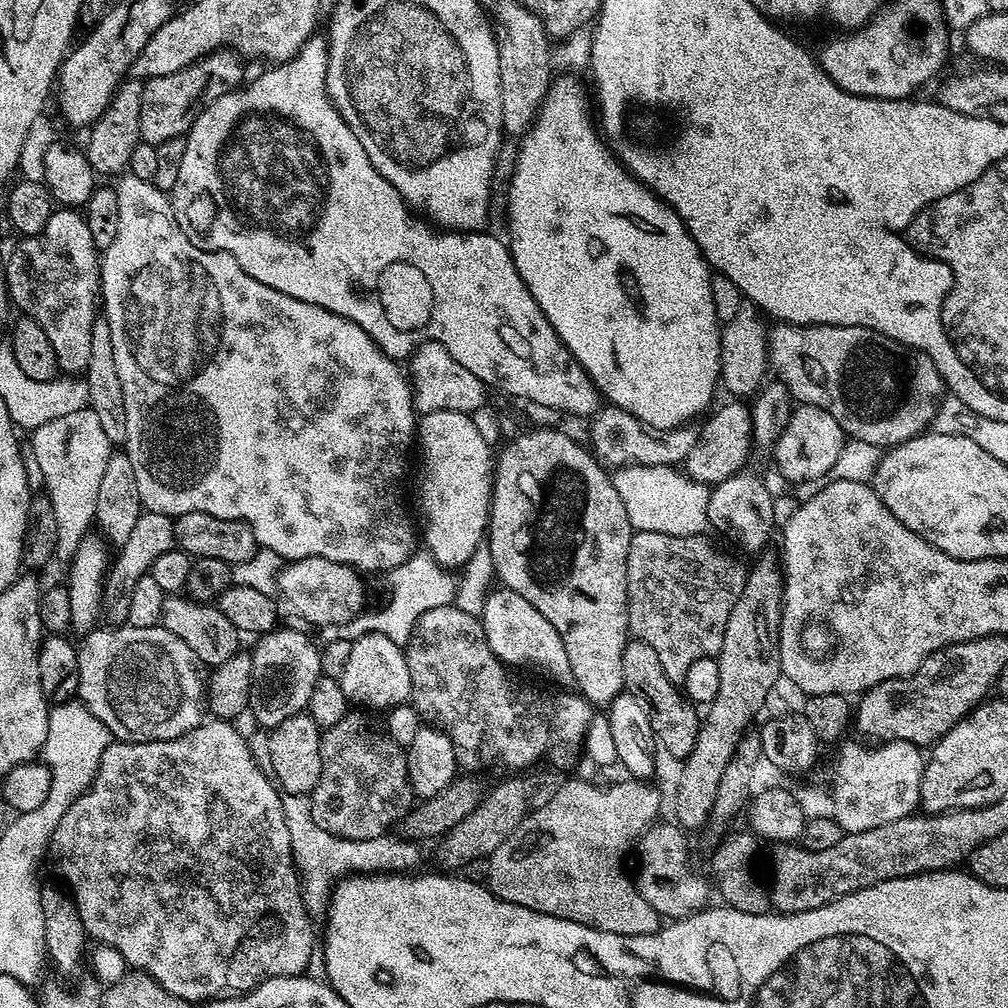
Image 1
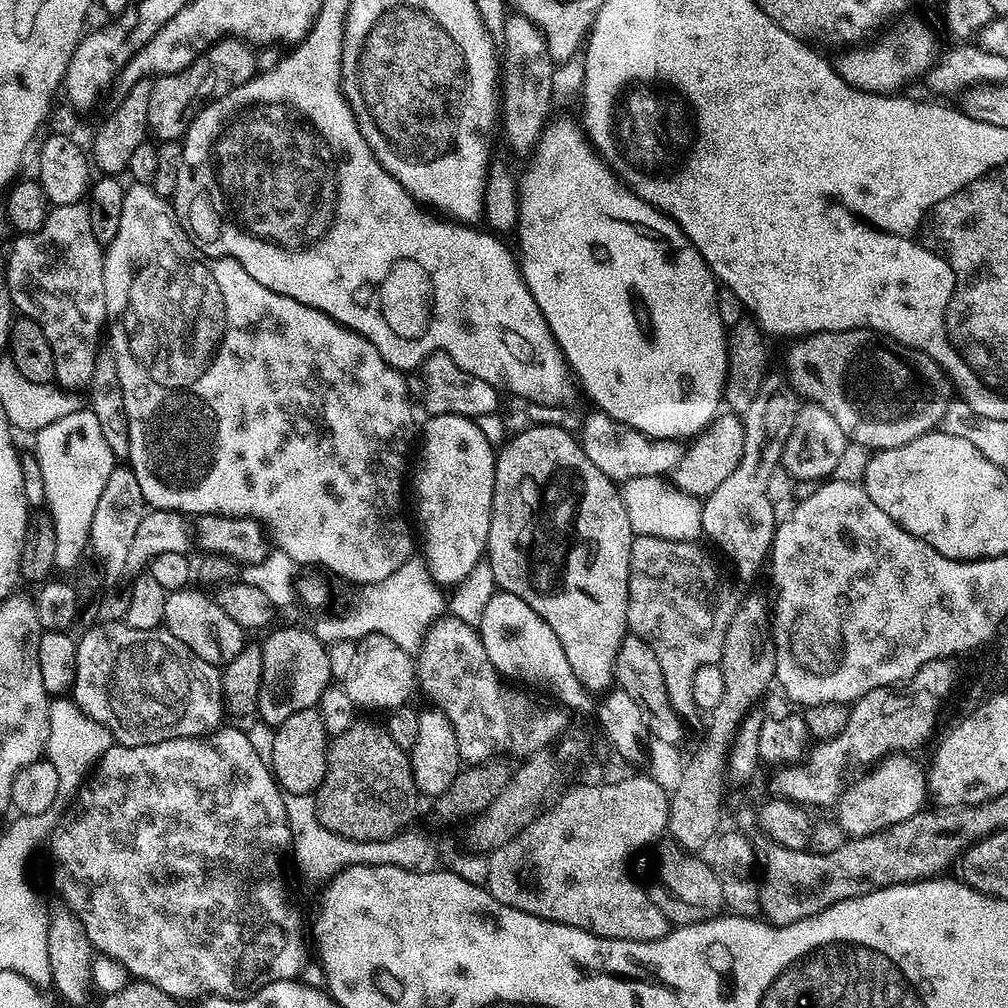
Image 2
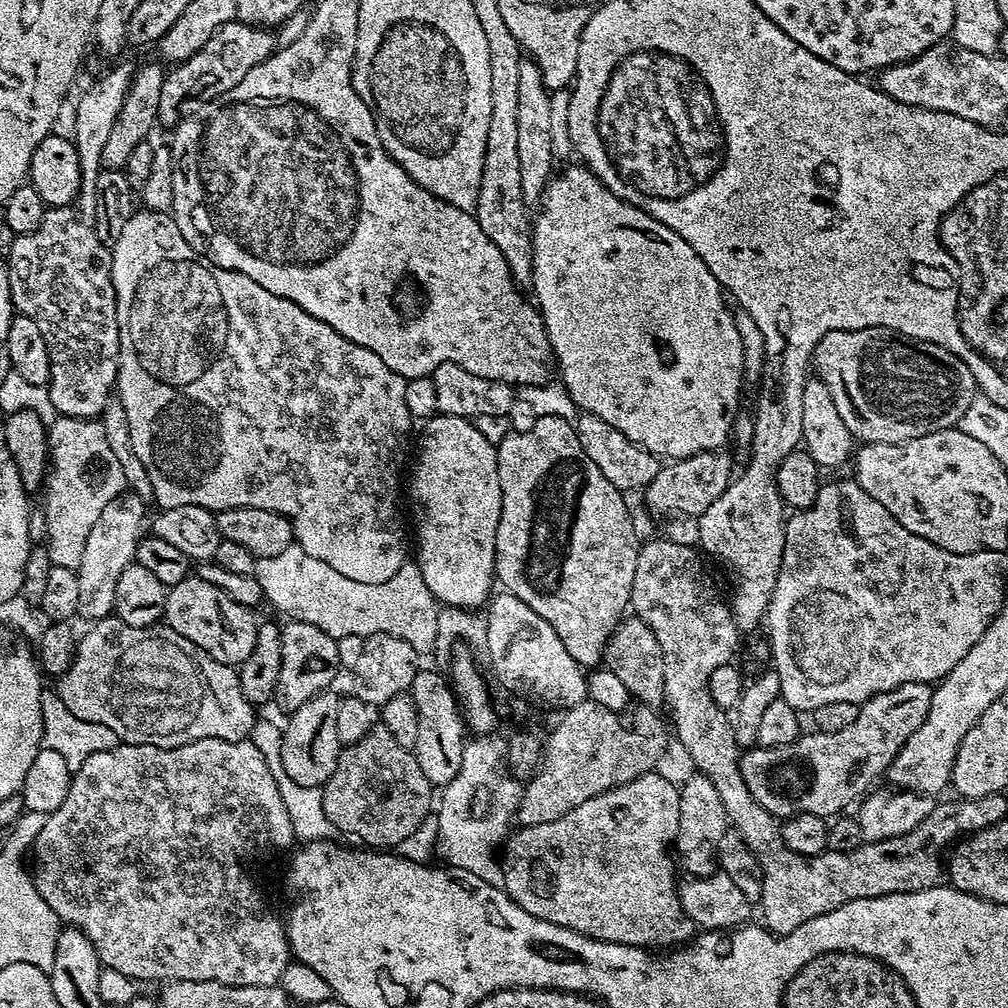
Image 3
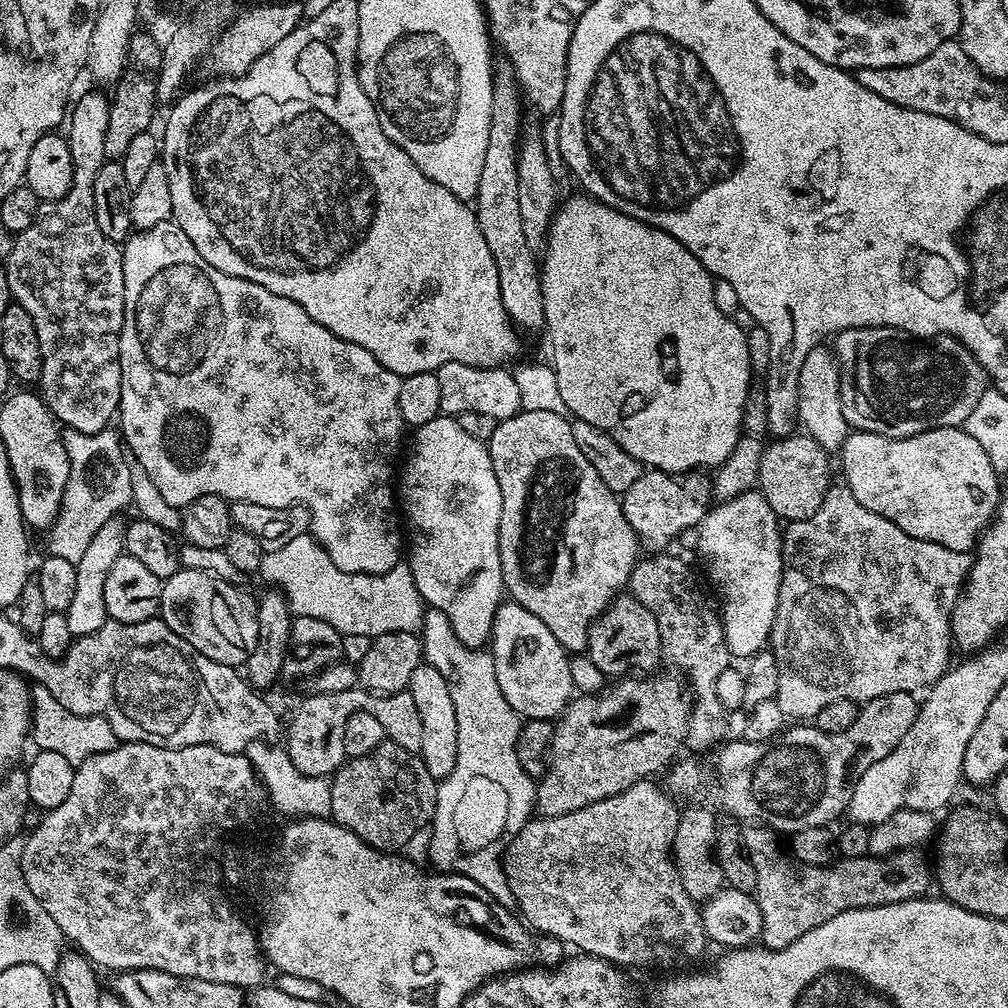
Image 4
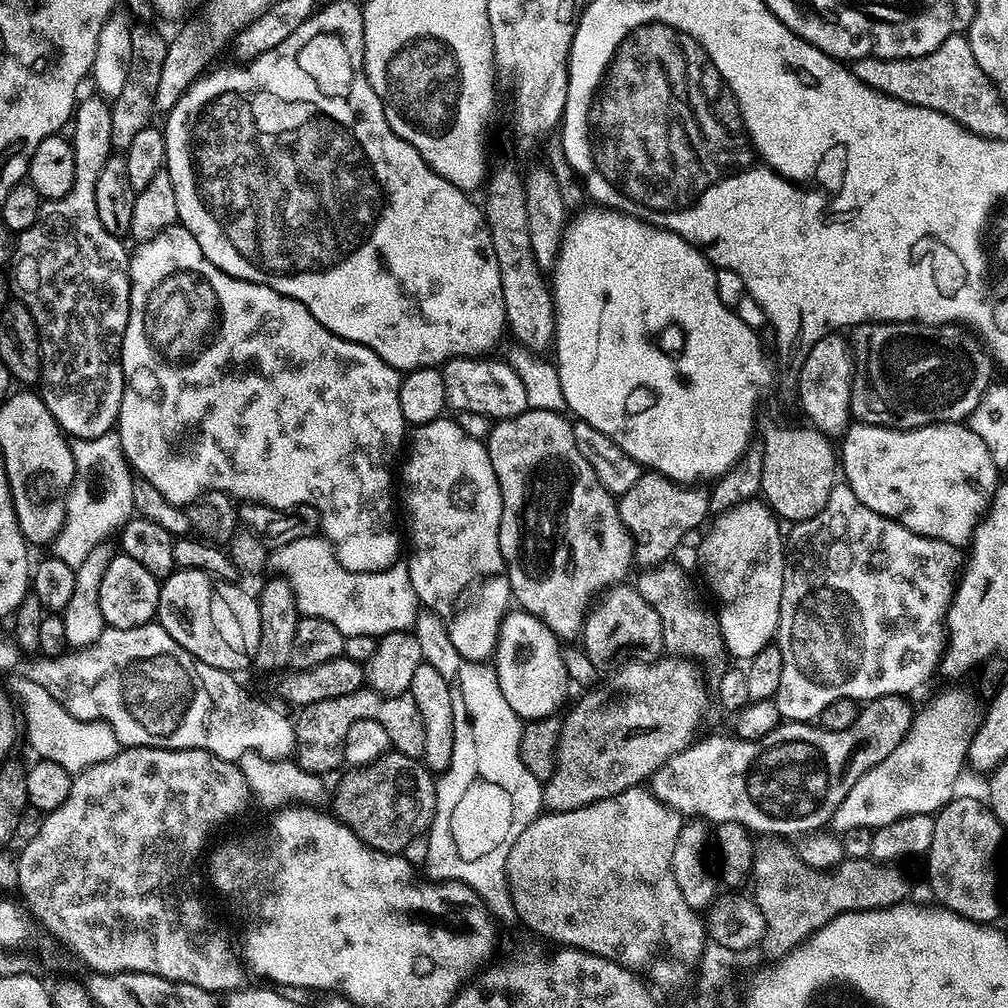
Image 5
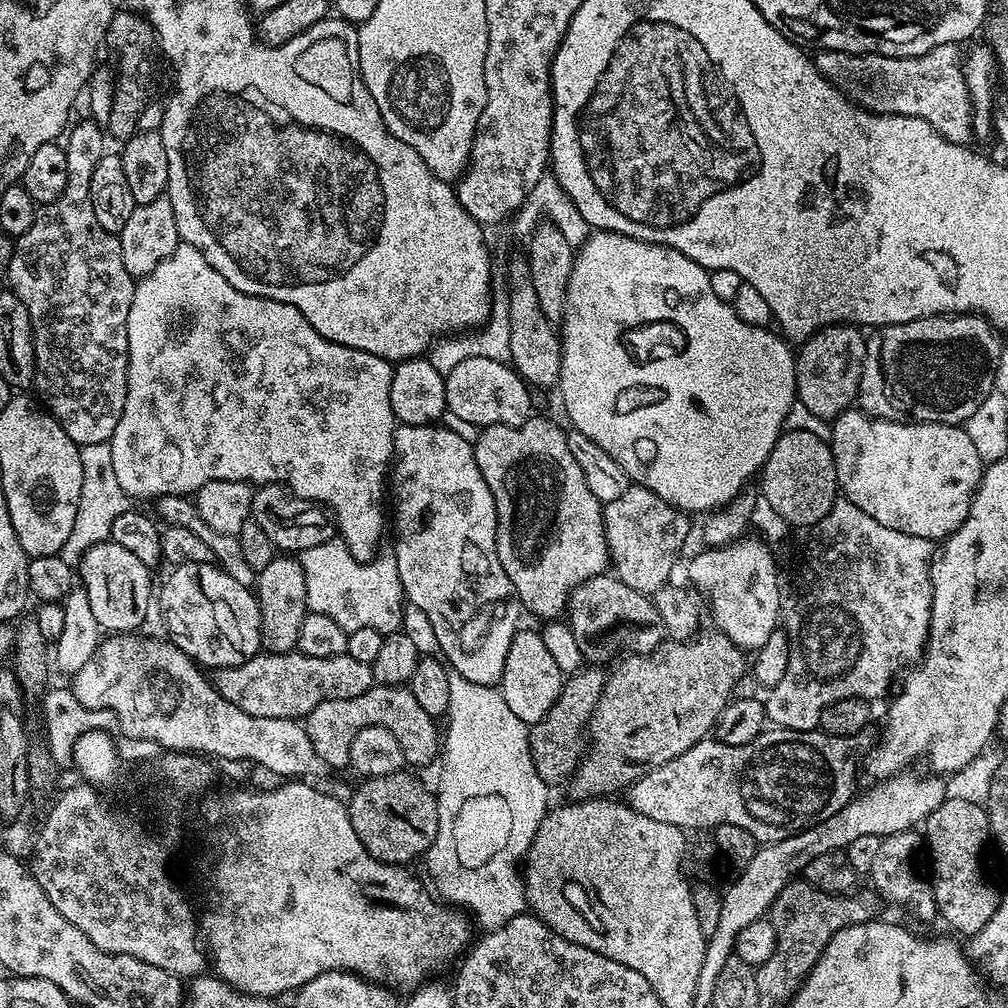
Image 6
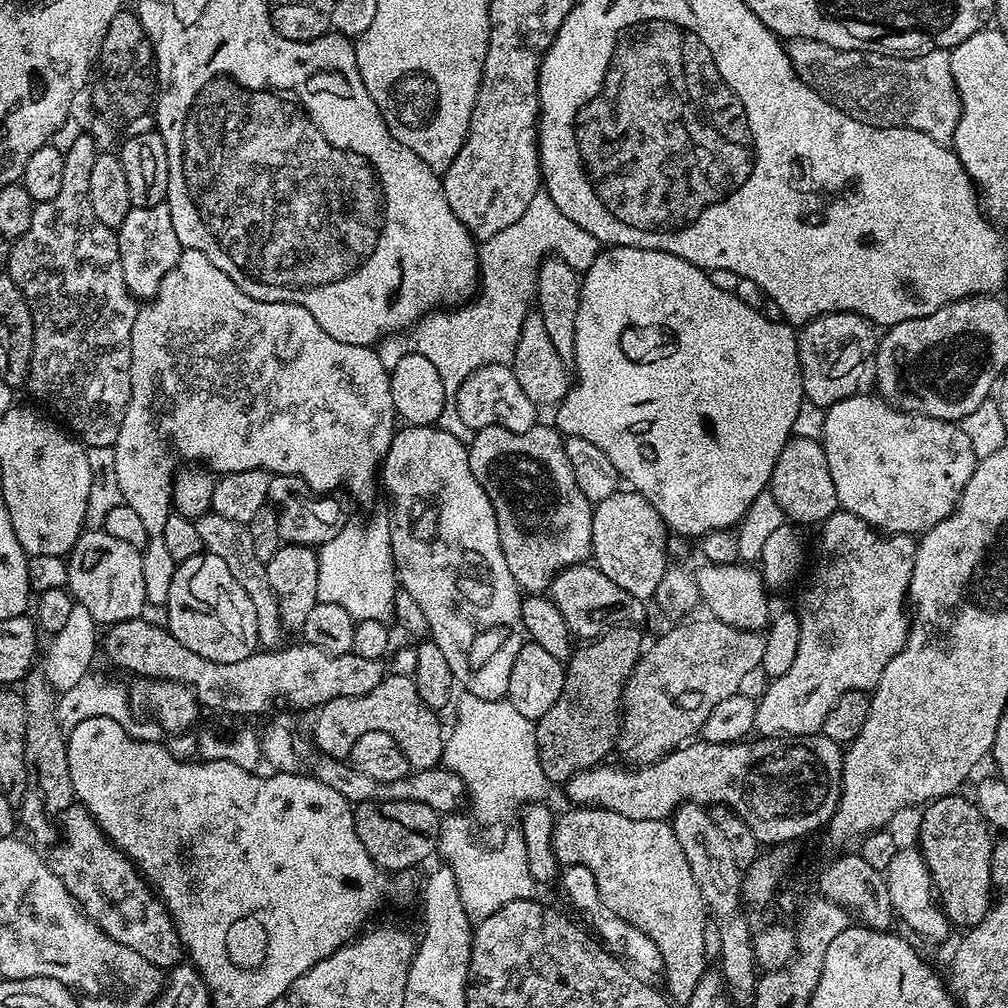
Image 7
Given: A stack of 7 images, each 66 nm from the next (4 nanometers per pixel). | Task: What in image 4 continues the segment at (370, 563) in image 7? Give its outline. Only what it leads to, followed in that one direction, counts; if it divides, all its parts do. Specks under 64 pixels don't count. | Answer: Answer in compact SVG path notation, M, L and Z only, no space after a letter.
M311 534L294 538L294 542L286 542L286 546L282 546L273 552L265 552L258 576L259 579L264 579L268 586L275 586L284 593L296 616L318 618L322 622L330 622L330 626L337 628L344 636L366 634L375 638L387 632L415 633L424 623L426 605L418 594L418 586L414 586L411 563L396 564L388 572L382 573L381 576L343 572L341 568L334 566L330 554L326 554L326 550Z

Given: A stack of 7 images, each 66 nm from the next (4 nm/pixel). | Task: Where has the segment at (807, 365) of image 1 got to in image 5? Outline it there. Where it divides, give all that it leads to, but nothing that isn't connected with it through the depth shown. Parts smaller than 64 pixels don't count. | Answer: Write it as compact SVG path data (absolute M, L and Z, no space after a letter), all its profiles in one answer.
M913 322L910 324L861 324L851 333L853 336L850 336L850 343L854 353L852 416L859 423L877 424L883 428L921 428L927 424L955 424L967 421L969 414L974 410L974 406L978 406L978 398L982 398L982 394L988 389L989 384L993 383L993 357L990 355L984 341L971 330L965 331L964 352L960 348L952 349L950 345L943 344L932 332L935 331L931 327Z

